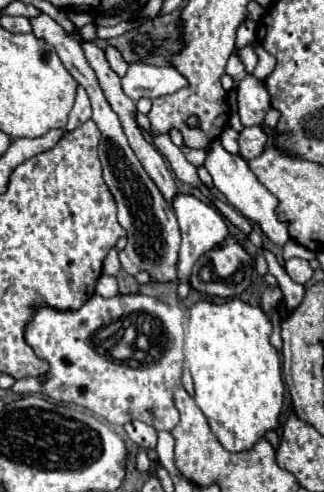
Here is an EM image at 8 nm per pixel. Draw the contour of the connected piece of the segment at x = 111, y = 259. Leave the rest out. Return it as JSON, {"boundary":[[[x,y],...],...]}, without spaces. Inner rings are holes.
{"boundary":[[[111,248],[109,250],[109,254],[105,256],[105,262],[103,262],[103,274],[107,274],[107,276],[117,276],[117,272],[119,272],[119,258],[117,258],[117,252],[115,252],[115,248]]]}

